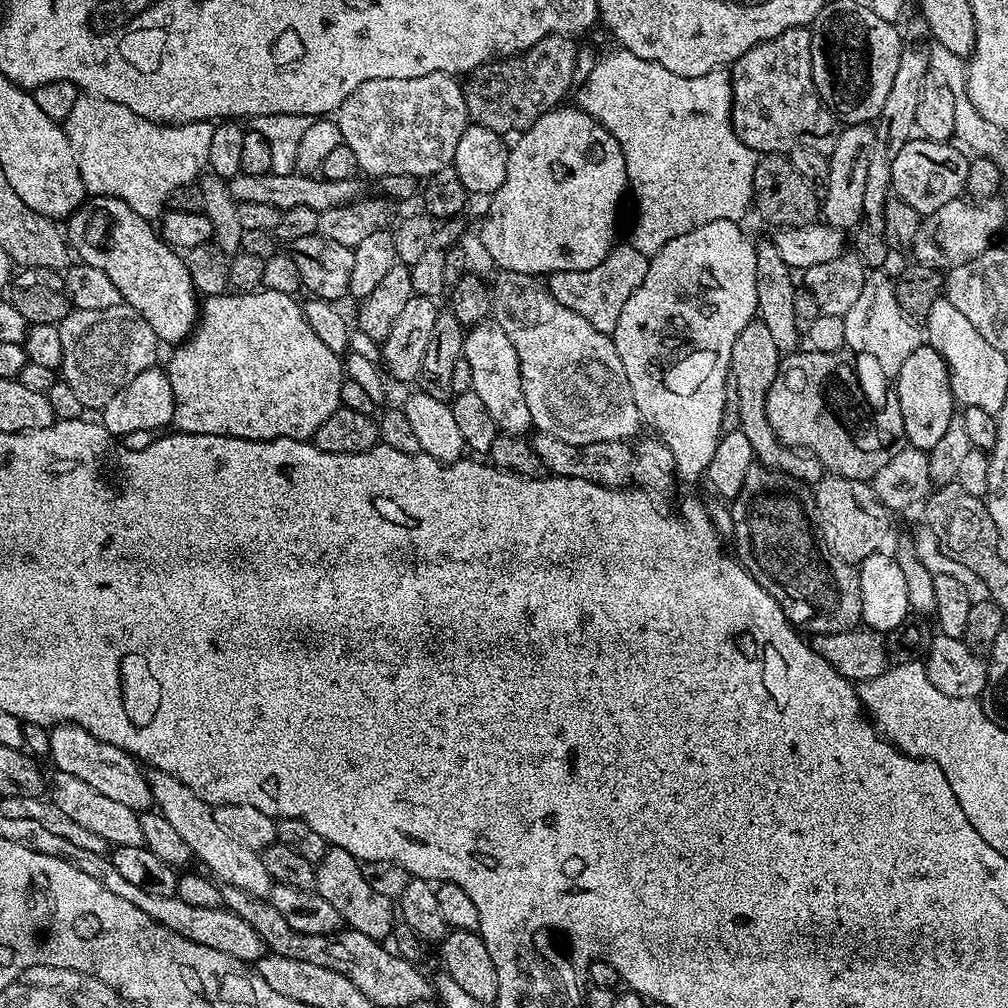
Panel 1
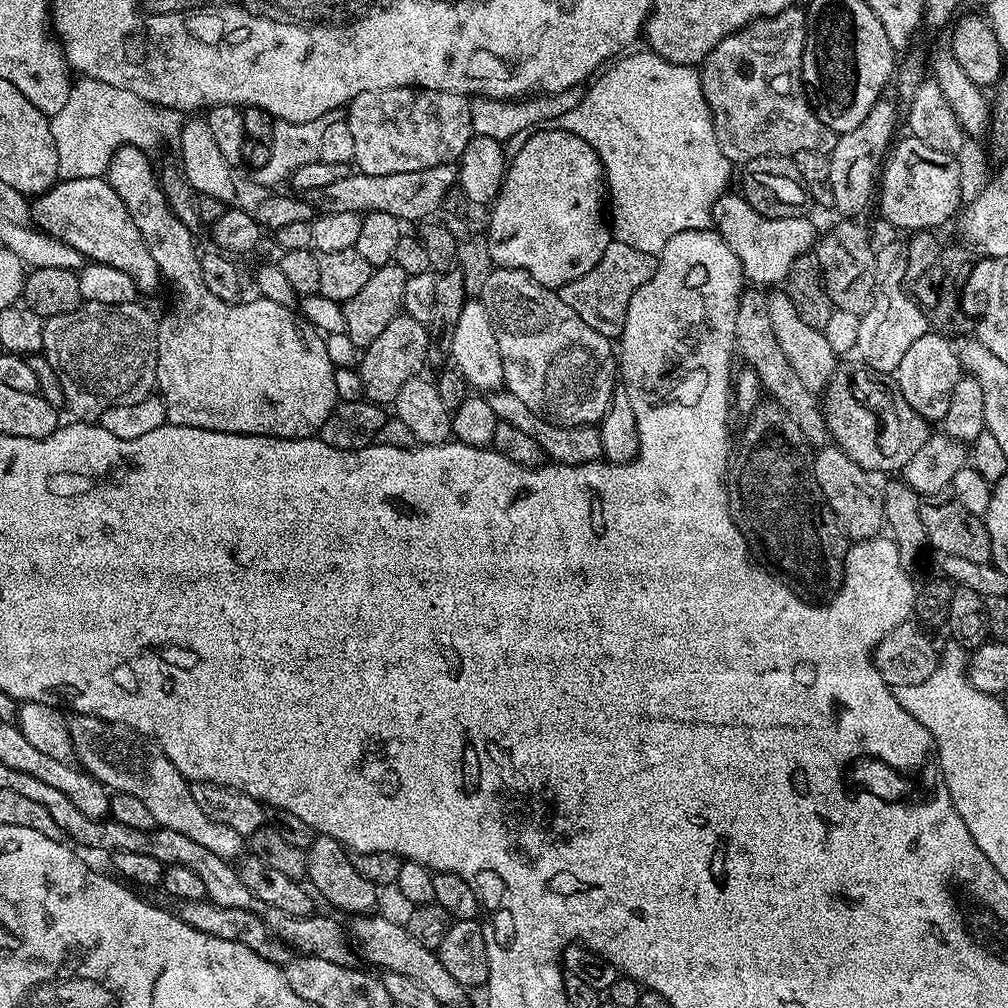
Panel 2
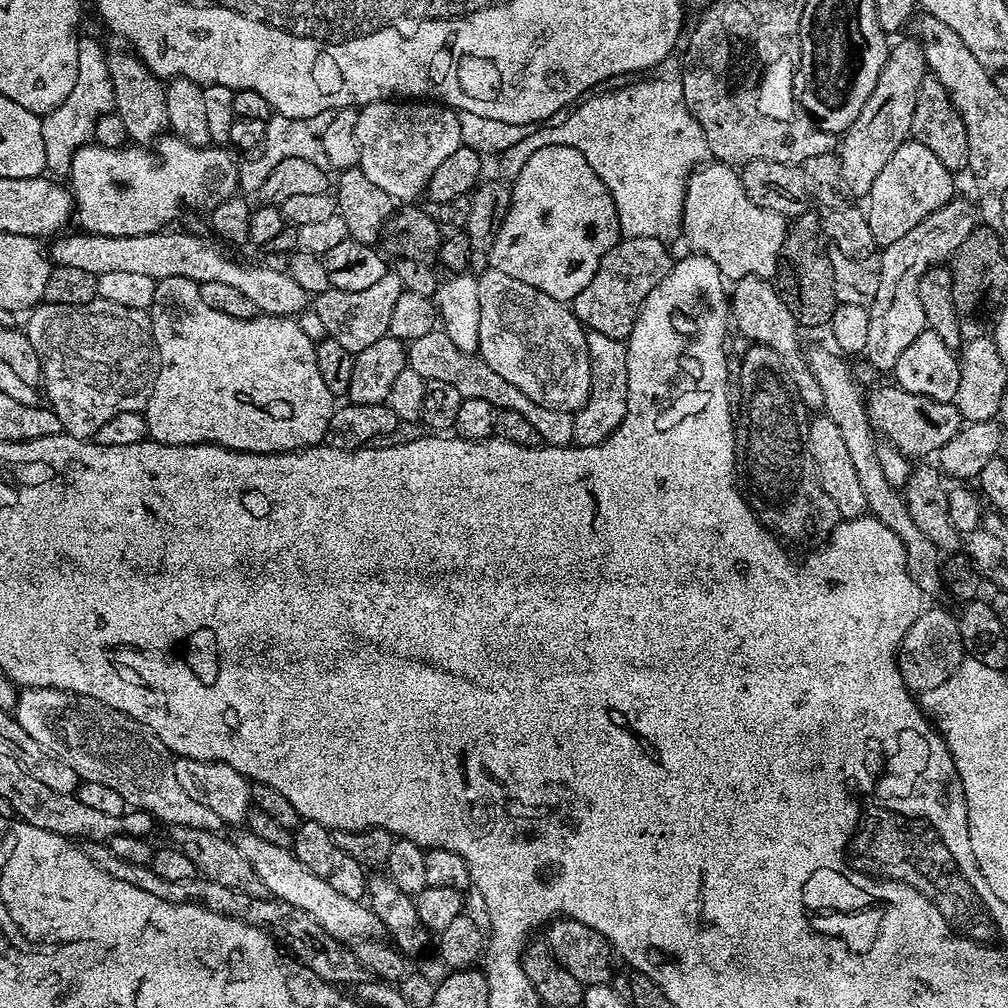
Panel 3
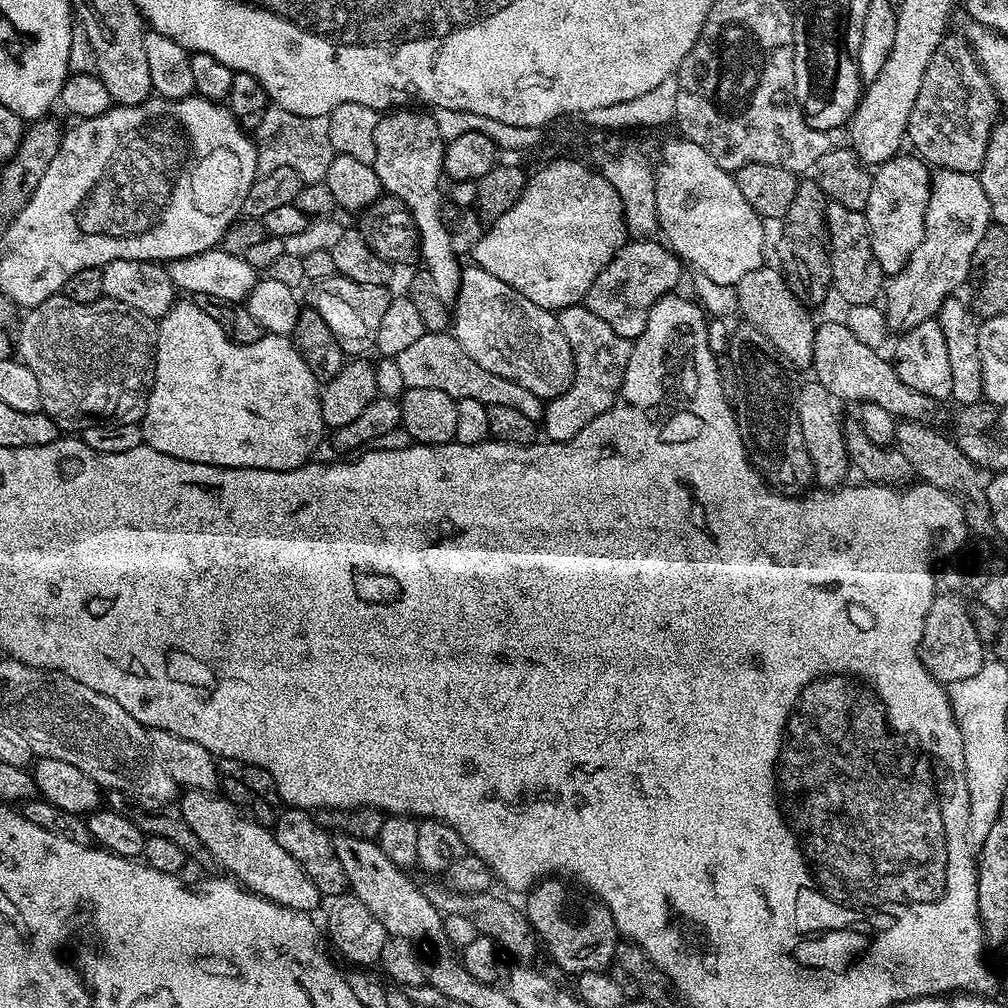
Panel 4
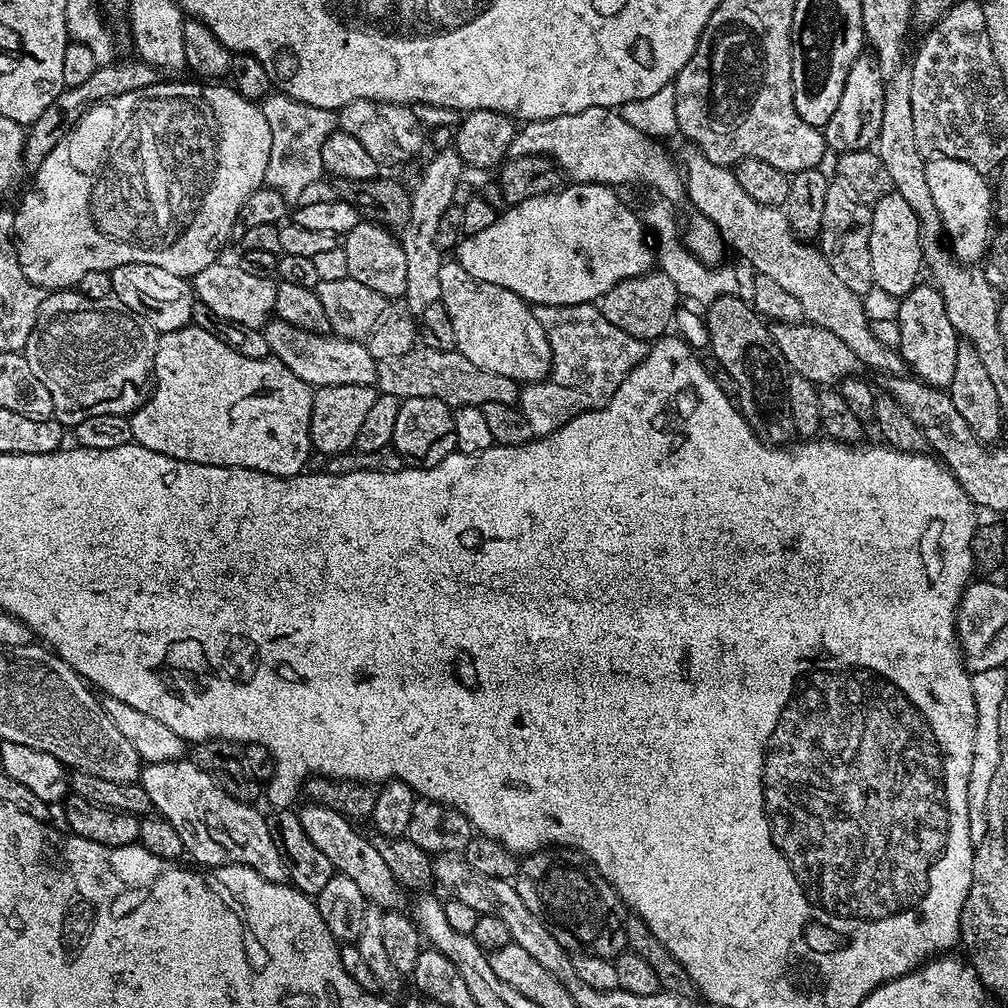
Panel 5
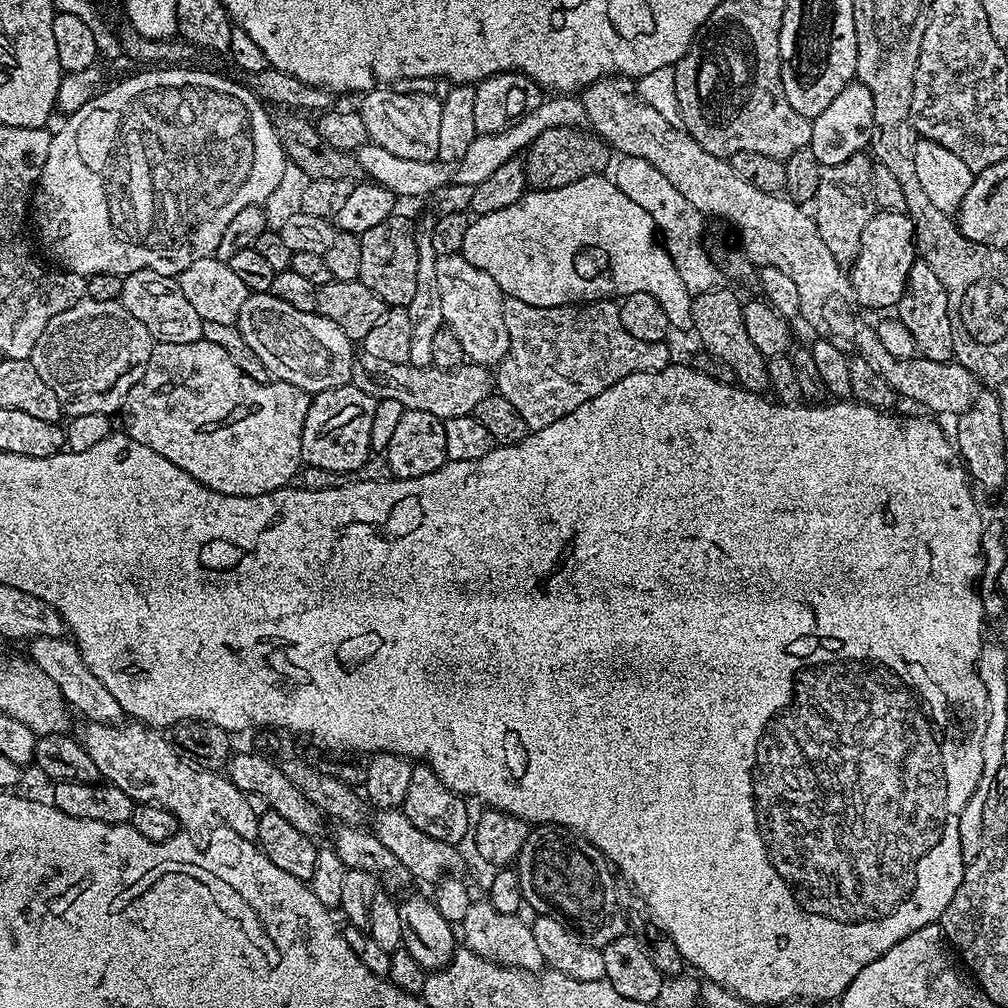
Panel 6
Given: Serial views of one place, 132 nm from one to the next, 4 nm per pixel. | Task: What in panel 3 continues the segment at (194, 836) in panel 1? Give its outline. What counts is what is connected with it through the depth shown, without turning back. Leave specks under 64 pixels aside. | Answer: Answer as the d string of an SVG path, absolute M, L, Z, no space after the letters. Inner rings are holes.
M25 688L17 695L14 715L18 726L38 742L47 752L66 762L74 774L78 774L81 781L102 782L102 786L110 786L110 790L118 790L122 794L125 805L133 809L149 812L153 820L161 825L168 824L172 828L186 826L194 830L210 830L220 832L225 827L222 818L214 814L202 802L194 802L174 775L174 759L164 743L152 733L144 724L138 723L134 718L98 702L98 698L90 698L86 694L78 694L70 690L57 688Z

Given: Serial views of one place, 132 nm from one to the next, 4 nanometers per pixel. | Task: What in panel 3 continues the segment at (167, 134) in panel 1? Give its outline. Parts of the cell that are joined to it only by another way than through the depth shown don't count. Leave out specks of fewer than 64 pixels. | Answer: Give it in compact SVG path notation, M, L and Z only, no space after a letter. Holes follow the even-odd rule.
M81 46L78 50L78 79L74 81L74 90L70 90L62 106L42 117L42 143L46 146L47 171L52 174L71 173L74 154L93 139L99 119L109 115L115 107L114 86L110 82L105 49Z

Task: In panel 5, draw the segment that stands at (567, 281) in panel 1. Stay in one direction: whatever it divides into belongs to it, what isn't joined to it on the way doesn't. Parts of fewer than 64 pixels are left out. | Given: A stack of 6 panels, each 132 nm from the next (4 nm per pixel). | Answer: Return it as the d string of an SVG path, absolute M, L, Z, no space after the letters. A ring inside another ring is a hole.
M656 270L651 274L626 278L610 286L610 290L606 290L606 294L600 296L598 307L606 322L614 322L618 330L626 330L626 334L645 342L655 342L671 329L668 328L671 324L673 327L681 300L674 282L670 282L670 278L664 272Z

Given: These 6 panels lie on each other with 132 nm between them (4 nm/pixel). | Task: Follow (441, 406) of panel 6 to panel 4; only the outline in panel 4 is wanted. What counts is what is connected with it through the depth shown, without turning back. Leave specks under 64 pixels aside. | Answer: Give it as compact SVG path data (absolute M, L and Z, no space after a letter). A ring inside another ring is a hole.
M426 332L418 342L414 342L402 354L394 357L398 370L402 373L405 388L423 386L429 390L446 390L454 399L474 398L488 406L510 406L519 410L524 417L540 422L544 418L545 401L539 400L526 386L518 386L518 382L510 382L510 378L502 378L502 374L490 374L462 350L455 335L448 332Z

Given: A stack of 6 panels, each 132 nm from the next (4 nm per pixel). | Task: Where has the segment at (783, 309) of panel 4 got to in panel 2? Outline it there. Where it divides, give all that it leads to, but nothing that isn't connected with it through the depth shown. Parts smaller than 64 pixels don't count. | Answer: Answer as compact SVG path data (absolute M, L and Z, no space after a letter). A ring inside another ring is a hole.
M763 291L741 292L738 318L734 322L734 334L736 335L735 351L739 359L741 356L744 359L743 363L757 372L761 389L767 395L769 392L772 395L769 397L775 403L793 406L792 404L808 404L814 400L813 392L806 386L802 386L798 374L794 374L794 368L790 366L790 362L786 362L786 356L782 354L782 348L778 346L778 338L774 338L774 329L770 326L768 297Z

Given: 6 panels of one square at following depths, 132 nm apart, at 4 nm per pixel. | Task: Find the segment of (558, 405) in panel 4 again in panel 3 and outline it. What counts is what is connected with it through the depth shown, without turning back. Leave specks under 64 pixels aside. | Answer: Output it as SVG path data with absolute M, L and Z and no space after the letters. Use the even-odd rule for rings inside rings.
M588 332L588 352L592 355L590 374L592 392L588 400L574 414L574 438L572 444L585 448L598 446L626 418L628 409L628 346L623 340L606 338L606 334Z

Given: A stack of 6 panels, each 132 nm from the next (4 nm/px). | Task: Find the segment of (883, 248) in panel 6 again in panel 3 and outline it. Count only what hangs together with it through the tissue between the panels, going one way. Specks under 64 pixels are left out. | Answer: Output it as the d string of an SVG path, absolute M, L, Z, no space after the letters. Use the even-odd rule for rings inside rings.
M914 138L905 140L894 154L890 154L890 162L882 166L882 174L874 178L874 186L866 197L866 215L870 234L874 234L876 243L887 246L898 242L902 234L914 230L922 218L926 218L934 210L946 206L954 198L952 192L956 188L954 173L931 150L926 150Z

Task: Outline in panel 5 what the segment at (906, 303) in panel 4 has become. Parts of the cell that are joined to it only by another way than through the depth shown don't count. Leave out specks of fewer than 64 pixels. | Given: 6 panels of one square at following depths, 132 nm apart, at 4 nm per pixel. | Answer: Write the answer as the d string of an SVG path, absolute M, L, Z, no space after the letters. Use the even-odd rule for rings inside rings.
M945 156L931 157L931 159L925 163L924 169L926 170L926 182L930 186L930 198L934 198L934 206L938 208L940 220L944 223L944 235L950 241L950 251L952 255L961 262L983 261L990 248L990 231L988 232L988 227L994 224L994 188L990 183L989 177L985 175L985 173L974 170L974 166L970 166L970 162L958 162L958 158L946 158Z

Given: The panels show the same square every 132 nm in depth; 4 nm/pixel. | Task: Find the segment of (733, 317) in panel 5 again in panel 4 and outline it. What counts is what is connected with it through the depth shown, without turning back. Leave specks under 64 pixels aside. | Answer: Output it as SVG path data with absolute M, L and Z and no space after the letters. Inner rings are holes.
M747 322L741 325L733 327L726 359L732 363L730 371L738 378L734 411L748 460L769 488L785 496L803 494L813 487L814 477L806 442L802 442L802 426L798 426L798 388L795 383L792 385L793 369L762 330Z

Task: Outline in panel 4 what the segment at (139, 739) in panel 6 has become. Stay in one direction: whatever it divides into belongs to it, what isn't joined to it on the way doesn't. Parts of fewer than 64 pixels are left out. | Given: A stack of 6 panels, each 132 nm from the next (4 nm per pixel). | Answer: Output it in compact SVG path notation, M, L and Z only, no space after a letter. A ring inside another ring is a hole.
M188 790L179 797L178 807L182 818L186 818L186 826L194 830L198 842L206 849L209 857L213 861L216 859L229 872L225 873L239 881L248 891L309 914L315 913L315 908L322 904L318 886L310 882L306 870L302 870L302 866L298 866L298 862L294 862L294 858L290 858L282 846L278 846L275 835L265 825L240 811L231 800L225 800L223 795L216 792Z

